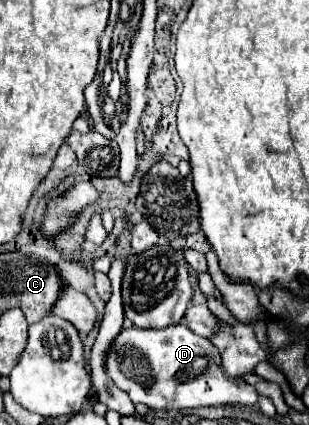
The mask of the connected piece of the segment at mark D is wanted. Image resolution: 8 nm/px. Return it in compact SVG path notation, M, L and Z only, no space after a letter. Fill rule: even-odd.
M137 327L123 329L113 341L107 355L105 369L119 389L123 389L133 403L145 403L149 409L193 409L205 405L255 405L257 391L241 377L229 377L221 367L221 357L209 339L195 335L189 327L167 327L163 331L143 331Z

